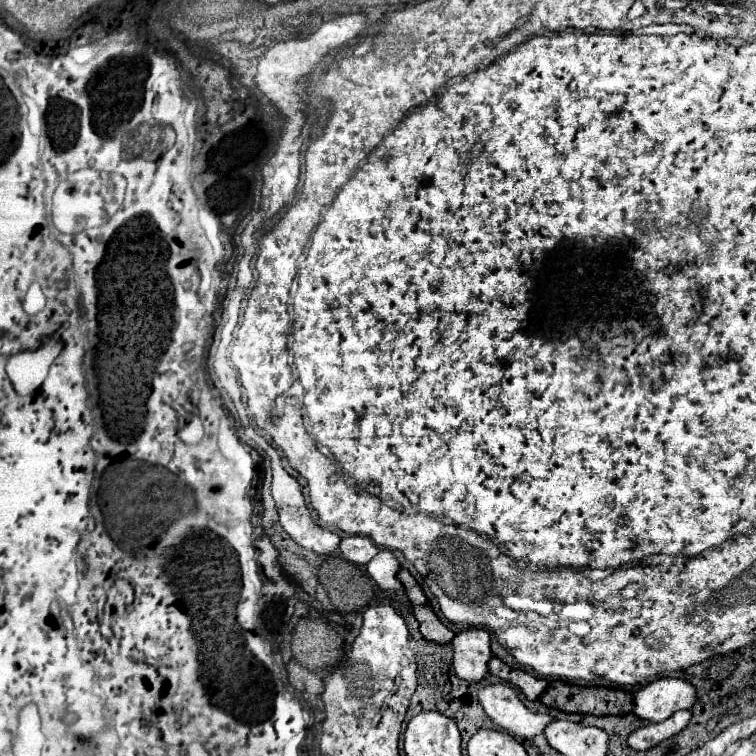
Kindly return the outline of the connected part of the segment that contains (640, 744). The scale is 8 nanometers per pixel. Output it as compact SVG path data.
M676 711L660 723L648 723L628 735L628 745L634 751L646 751L646 749L662 743L664 739L670 739L672 735L680 733L688 725L690 717L692 717L690 711Z

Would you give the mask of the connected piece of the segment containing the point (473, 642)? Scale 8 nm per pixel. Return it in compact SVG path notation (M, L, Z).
M464 629L452 639L454 671L468 683L478 683L488 673L488 661L492 657L490 637L486 629Z

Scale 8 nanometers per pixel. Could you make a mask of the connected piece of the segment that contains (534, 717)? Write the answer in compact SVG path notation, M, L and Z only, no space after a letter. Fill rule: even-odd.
M506 683L486 685L478 691L478 701L484 707L486 715L504 731L514 737L532 739L544 731L544 727L552 721L548 715L532 713L518 699L516 691Z

